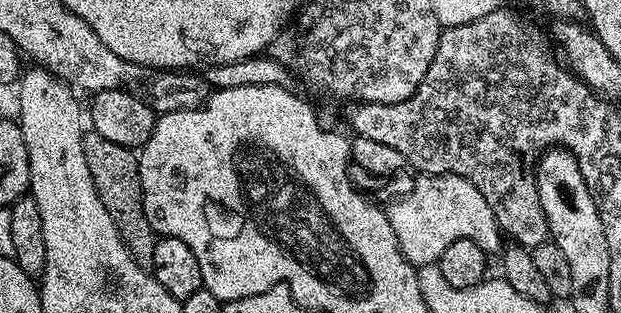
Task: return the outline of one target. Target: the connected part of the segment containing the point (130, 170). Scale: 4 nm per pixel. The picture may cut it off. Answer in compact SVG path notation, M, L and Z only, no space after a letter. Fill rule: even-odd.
M91 130L84 133L84 153L86 166L90 166L90 178L94 178L98 198L102 198L102 206L106 206L106 214L114 218L114 226L122 242L127 246L128 253L141 268L151 269L154 246L158 237L152 231L150 222L146 222L146 214L142 206L142 186L138 174L140 162L137 153L126 146L118 146L118 142L110 142Z

